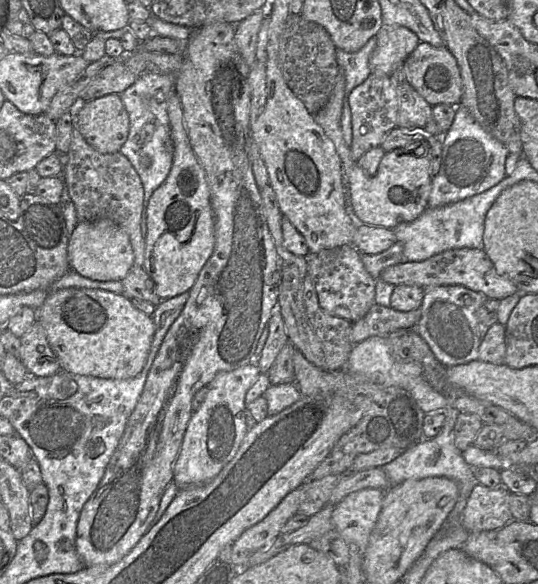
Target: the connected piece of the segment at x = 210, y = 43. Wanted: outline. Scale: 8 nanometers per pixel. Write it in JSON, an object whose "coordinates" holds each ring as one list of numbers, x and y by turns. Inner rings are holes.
{"coordinates":[[214,22,194,29,186,42,182,64,175,76,174,90,181,101,190,145,209,184,215,220,215,246,212,256,190,289,189,299,181,314,164,337,149,370,143,392,97,489,80,512,75,549,85,567,117,563,150,529,162,495,173,480,174,464,194,413,192,401,195,394,206,387,218,373,232,371,254,361,258,339,278,307,280,261,264,216,260,189,254,179,248,154,250,66,245,63,235,45,235,26,236,24,228,22]]}

